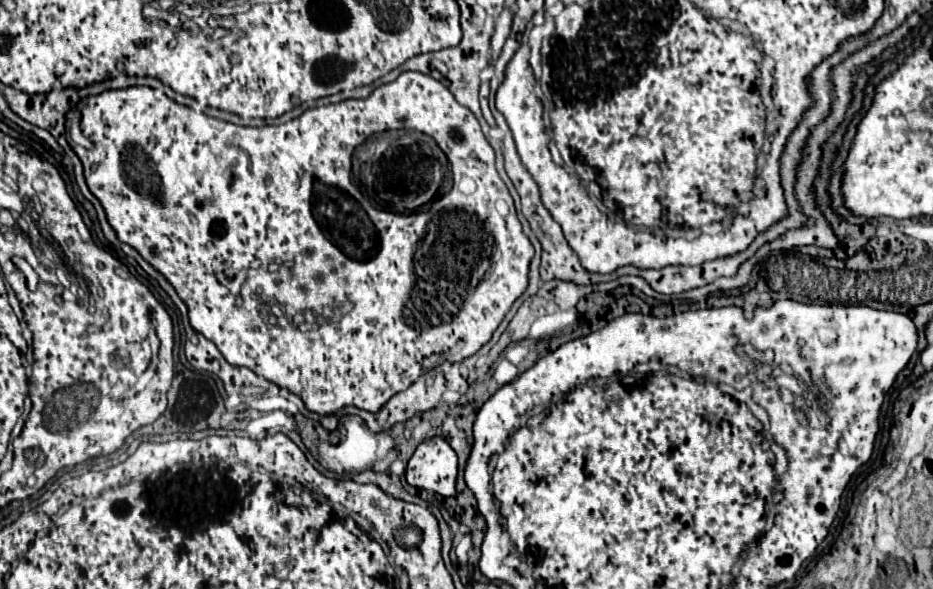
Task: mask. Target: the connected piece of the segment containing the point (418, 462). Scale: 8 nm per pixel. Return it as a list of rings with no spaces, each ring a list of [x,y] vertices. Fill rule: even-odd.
[[[434,436],[424,440],[408,462],[406,480],[410,486],[436,492],[440,496],[456,494],[458,456],[446,438]]]

